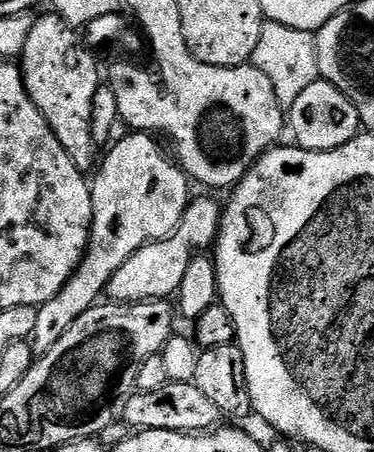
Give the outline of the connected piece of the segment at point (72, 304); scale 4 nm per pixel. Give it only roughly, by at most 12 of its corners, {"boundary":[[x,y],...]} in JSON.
{"boundary":[[148,134],[107,149],[92,233],[64,289],[37,308],[46,355],[130,254],[167,240],[189,177]]}

